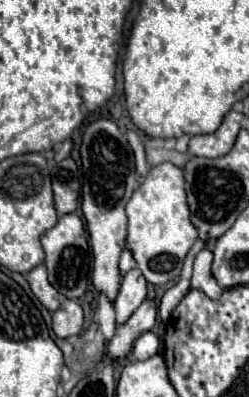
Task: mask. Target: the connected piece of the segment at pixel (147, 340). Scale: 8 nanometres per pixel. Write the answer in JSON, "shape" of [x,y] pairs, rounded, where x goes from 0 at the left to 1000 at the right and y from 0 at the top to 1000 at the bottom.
{"shape":[[[586,834],[578,844],[562,844],[562,849],[546,854],[538,879],[530,879],[530,899],[578,909],[578,904],[618,899],[618,894],[635,889],[635,879],[643,879],[643,859],[635,859],[635,849],[627,849],[610,834]]]}

